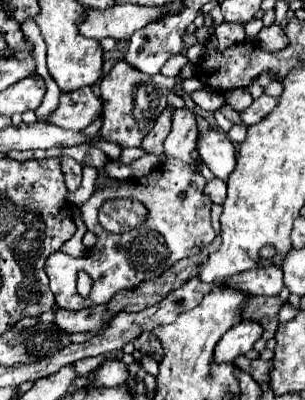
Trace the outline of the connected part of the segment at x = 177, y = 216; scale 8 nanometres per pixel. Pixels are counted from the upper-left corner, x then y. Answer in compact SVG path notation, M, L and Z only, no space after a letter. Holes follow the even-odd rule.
M176 109L172 117L172 131L165 140L164 153L168 157L166 165L156 167L150 175L132 179L122 187L104 187L102 191L94 191L94 195L82 205L82 219L88 231L96 233L98 241L92 251L84 257L70 257L66 253L54 253L46 259L46 275L50 279L50 289L56 297L58 307L78 311L84 307L92 307L98 303L106 303L112 299L114 291L134 289L138 283L154 279L168 271L176 261L184 257L196 255L202 247L206 247L216 235L210 225L210 197L204 195L207 180L202 177L191 152L195 150L198 138L198 127L194 113L190 109ZM115 198L138 199L148 209L148 219L138 231L128 231L124 235L114 235L102 229L98 221L98 209L105 200ZM84 271L94 279L92 295L88 299L76 293L78 273Z

